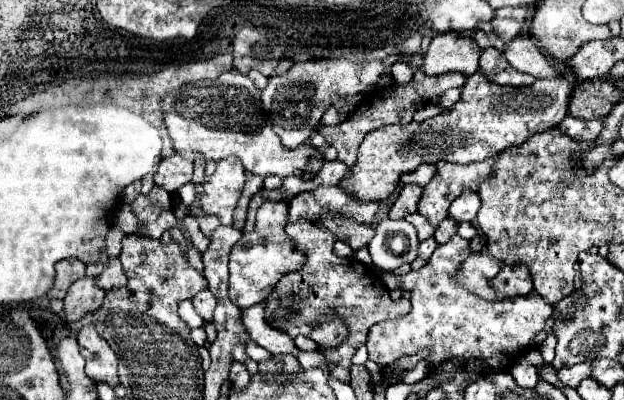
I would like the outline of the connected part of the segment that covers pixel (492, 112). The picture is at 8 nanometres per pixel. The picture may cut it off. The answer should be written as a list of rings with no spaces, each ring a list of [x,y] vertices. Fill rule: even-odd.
[[[478,69],[466,77],[458,103],[436,117],[422,123],[384,125],[368,133],[358,149],[358,157],[350,173],[338,183],[358,201],[382,201],[396,189],[400,173],[414,171],[420,163],[472,163],[484,161],[508,147],[522,145],[530,135],[556,127],[568,113],[572,85],[564,77],[536,79],[530,87],[504,87],[492,83]]]

